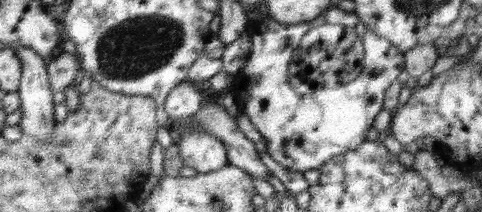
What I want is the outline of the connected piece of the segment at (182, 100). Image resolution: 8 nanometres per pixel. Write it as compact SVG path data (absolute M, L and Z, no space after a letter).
M191 82L179 85L167 97L167 113L173 120L181 121L194 116L201 108L202 96Z

